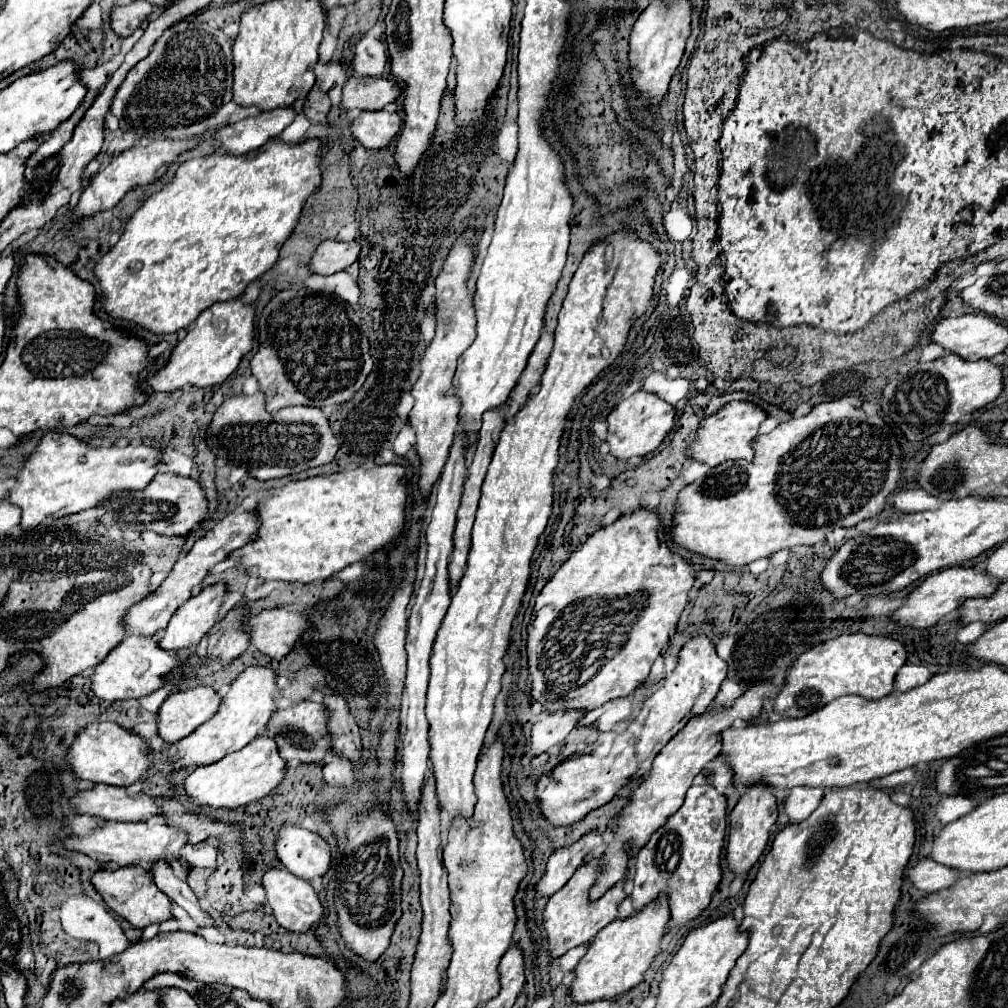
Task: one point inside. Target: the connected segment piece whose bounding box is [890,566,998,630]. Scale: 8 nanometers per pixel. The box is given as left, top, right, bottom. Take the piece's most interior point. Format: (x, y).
(940, 593)

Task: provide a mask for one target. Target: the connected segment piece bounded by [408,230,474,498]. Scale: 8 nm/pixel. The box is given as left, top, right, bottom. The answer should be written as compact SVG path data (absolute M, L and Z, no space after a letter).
M466 230L456 244L450 250L448 260L444 262L444 270L436 278L436 336L430 342L430 346L424 352L422 358L422 376L412 388L412 396L416 398L416 404L410 412L410 426L416 434L416 454L420 458L420 474L418 474L418 490L424 498L430 496L432 486L442 474L442 468L448 460L450 446L454 442L456 430L458 430L458 400L456 396L450 396L450 384L456 372L456 362L460 354L472 344L474 340L474 304L468 296L468 278L470 278L470 266L472 266L472 240L474 232Z

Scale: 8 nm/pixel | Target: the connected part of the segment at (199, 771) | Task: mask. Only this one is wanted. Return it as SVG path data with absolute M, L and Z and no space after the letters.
M262 736L252 740L246 748L224 756L222 760L192 770L184 780L184 792L196 806L210 806L210 808L228 808L236 810L244 804L256 802L264 798L274 786L282 782L286 774L286 762L278 756L278 748L272 738Z

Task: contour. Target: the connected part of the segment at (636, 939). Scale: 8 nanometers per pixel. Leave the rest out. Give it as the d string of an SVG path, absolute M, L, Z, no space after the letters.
M656 900L654 904L648 904L642 912L634 914L632 918L614 920L606 928L602 928L590 942L578 966L574 968L574 980L568 988L572 1000L576 1004L612 1000L624 994L626 990L634 988L642 980L654 956L658 954L666 924L668 924L666 900Z

